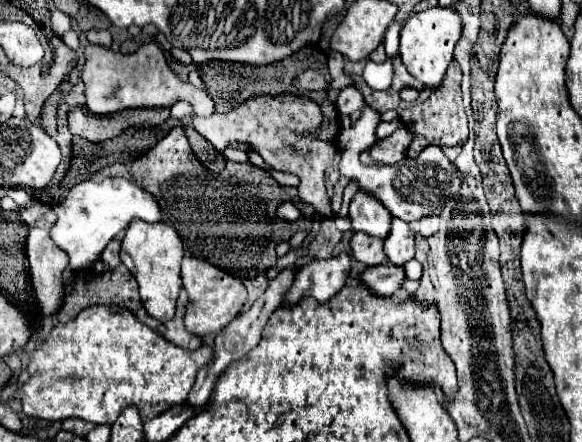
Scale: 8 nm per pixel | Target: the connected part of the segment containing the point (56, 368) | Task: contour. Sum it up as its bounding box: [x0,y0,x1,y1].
[19,305,213,425]

